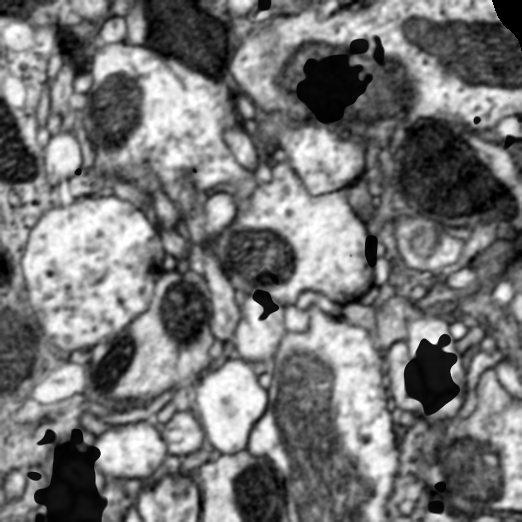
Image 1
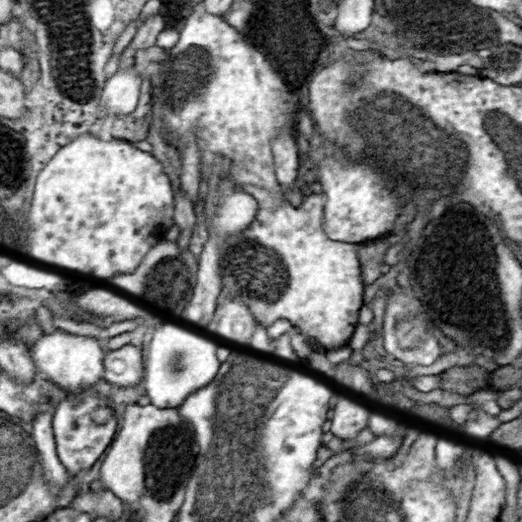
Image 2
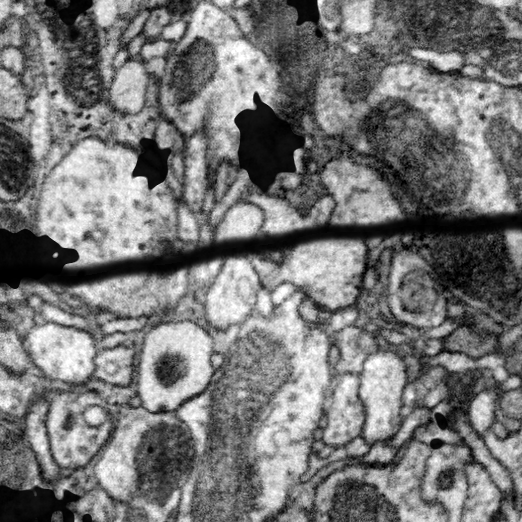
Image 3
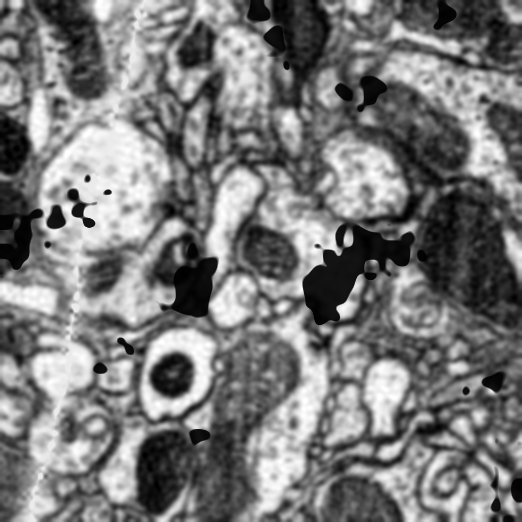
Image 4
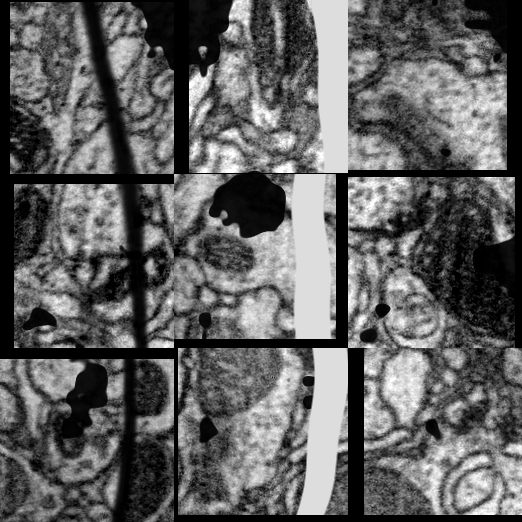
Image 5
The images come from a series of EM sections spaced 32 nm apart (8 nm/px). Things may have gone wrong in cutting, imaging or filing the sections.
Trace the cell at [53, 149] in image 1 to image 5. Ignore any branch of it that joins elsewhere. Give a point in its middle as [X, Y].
[122, 53]

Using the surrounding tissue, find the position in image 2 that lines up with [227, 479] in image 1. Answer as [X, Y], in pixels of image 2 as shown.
[146, 428]

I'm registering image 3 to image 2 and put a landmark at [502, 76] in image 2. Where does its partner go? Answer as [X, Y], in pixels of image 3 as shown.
[505, 77]

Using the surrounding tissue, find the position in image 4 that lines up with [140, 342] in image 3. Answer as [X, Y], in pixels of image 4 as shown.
[141, 350]

